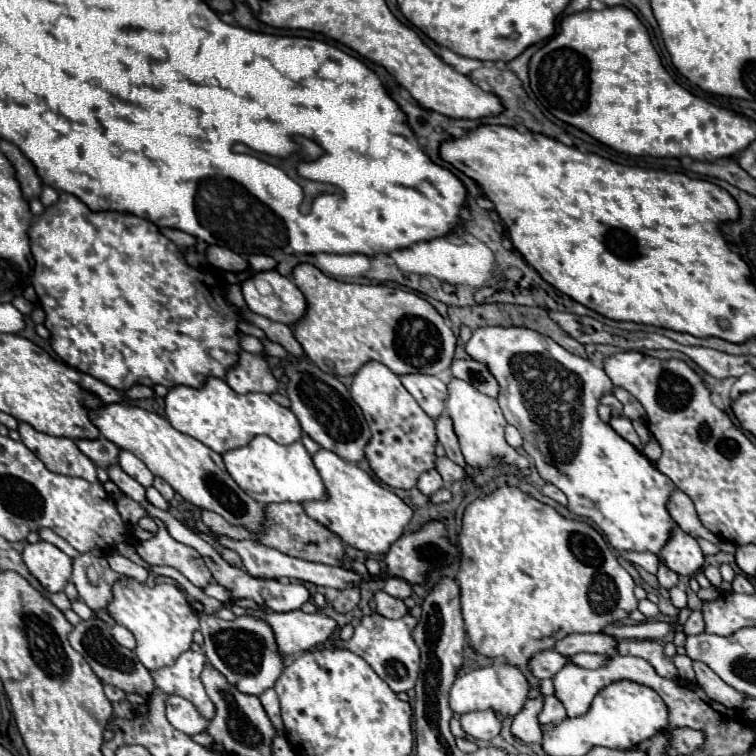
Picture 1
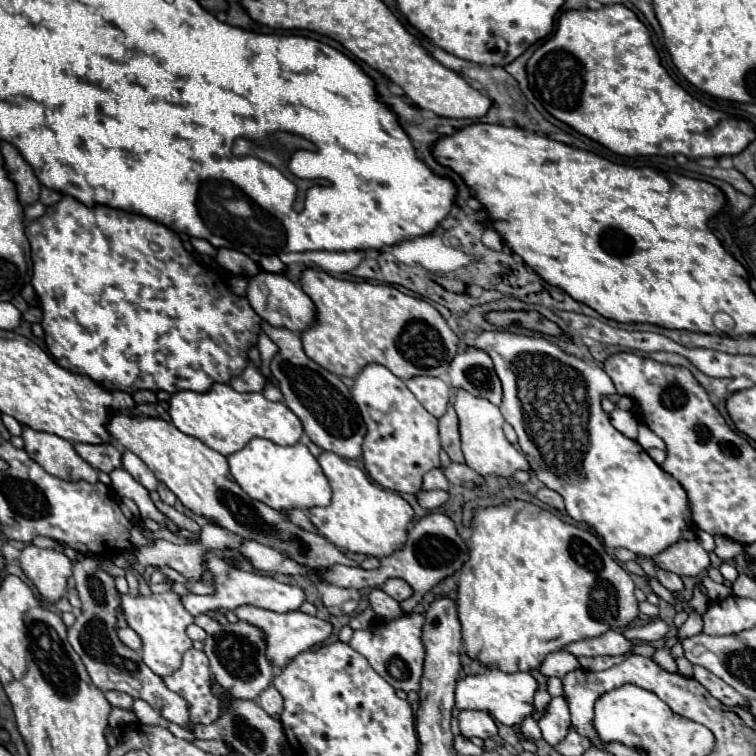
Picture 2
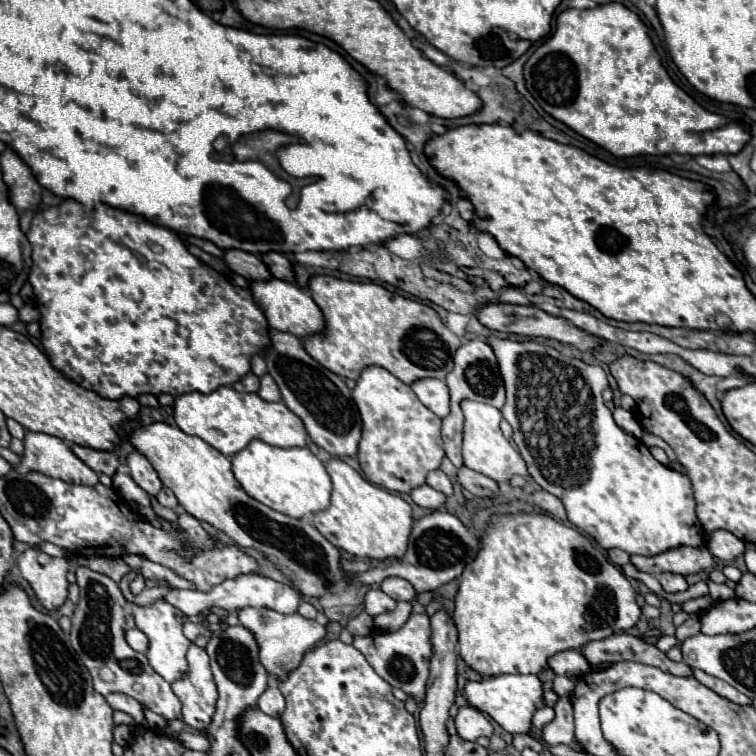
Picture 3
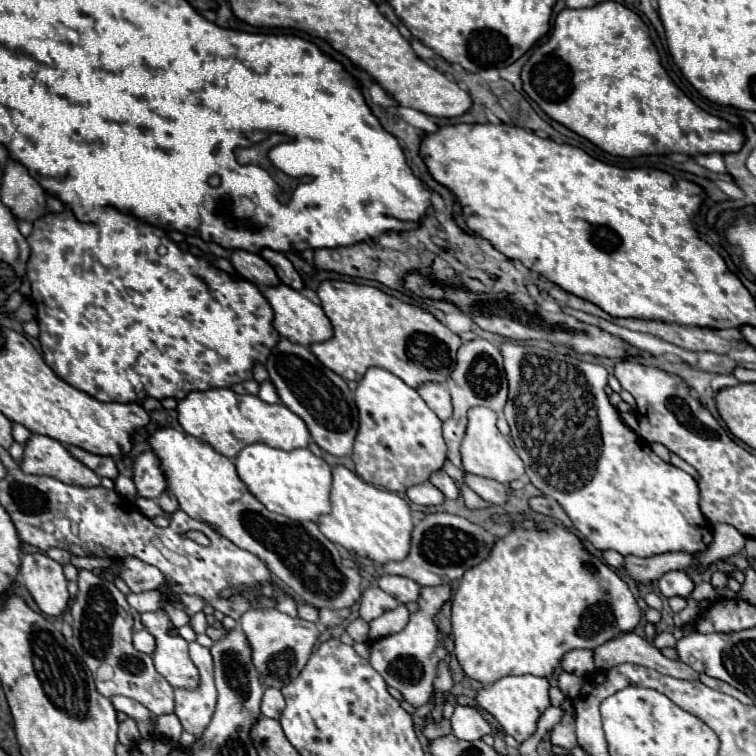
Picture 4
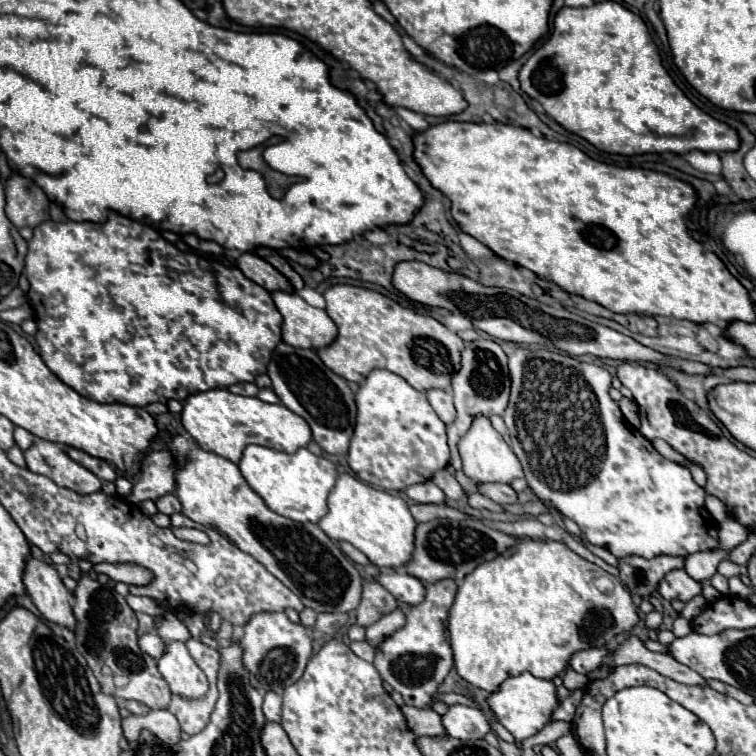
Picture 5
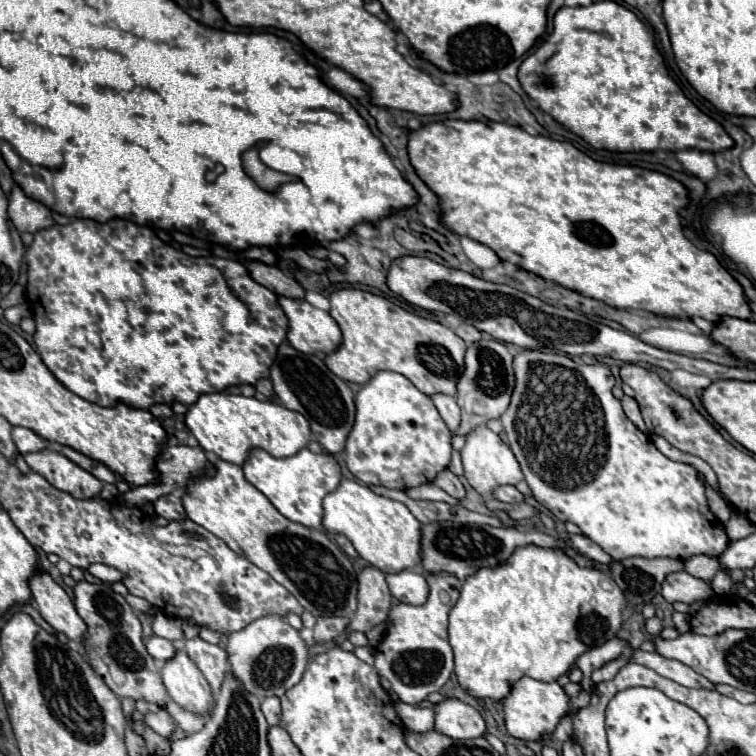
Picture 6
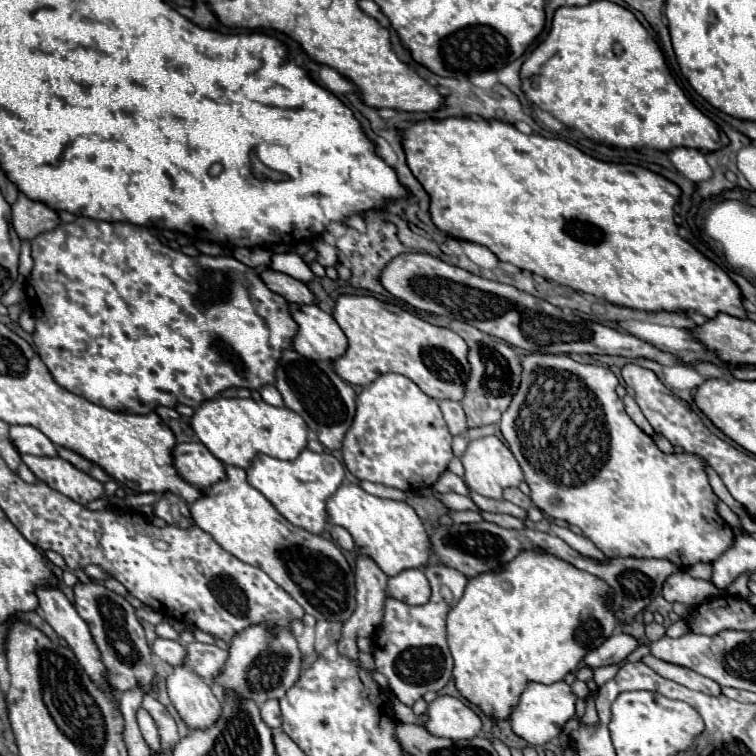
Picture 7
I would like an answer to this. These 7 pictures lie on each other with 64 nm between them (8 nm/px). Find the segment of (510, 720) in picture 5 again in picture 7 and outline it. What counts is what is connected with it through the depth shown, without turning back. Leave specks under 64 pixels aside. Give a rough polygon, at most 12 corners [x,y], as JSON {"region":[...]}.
{"region":[[528,682],[510,714],[512,732],[534,746],[574,716],[566,682]]}

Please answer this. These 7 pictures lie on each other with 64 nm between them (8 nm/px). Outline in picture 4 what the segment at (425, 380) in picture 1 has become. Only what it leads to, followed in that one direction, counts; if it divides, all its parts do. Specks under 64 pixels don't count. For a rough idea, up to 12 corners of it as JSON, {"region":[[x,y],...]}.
{"region":[[424,382],[416,388],[428,408],[448,420],[452,402],[440,382]]}

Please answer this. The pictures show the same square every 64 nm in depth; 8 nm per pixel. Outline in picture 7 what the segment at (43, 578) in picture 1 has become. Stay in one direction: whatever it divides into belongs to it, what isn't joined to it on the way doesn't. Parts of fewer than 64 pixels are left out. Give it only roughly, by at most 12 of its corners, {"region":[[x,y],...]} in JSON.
{"region":[[38,586],[44,620],[70,644],[82,668],[102,688],[98,648],[88,624],[56,586]]}

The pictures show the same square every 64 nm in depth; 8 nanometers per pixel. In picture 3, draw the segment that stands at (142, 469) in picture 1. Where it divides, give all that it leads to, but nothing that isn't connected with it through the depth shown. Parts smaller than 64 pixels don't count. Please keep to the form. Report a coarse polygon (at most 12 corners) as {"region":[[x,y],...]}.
{"region":[[130,452],[126,466],[134,482],[156,496],[162,482],[150,462]]}

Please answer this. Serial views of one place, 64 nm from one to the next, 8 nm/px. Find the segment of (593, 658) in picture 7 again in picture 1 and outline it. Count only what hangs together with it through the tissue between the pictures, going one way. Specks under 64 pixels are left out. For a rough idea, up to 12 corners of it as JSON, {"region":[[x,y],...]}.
{"region":[[538,652],[528,660],[536,678],[552,678],[566,664],[558,652]]}

